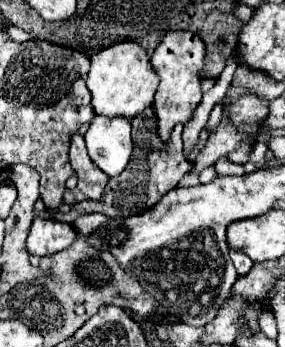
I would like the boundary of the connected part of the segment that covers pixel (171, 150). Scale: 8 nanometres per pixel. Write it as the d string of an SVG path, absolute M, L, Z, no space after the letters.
M150 106L150 110L146 110L142 116L136 116L132 120L132 138L134 138L134 154L132 154L130 164L126 166L126 170L120 176L114 176L108 180L108 186L100 200L84 200L84 202L78 202L76 206L72 206L70 214L48 212L48 216L56 218L60 222L72 222L76 216L92 214L92 212L104 214L108 218L128 218L132 214L142 214L144 210L150 210L156 202L160 202L160 198L166 192L174 190L178 186L180 178L190 170L190 164L182 152L182 128L176 126L170 142L164 144L158 138L156 118L154 118L154 110Z

